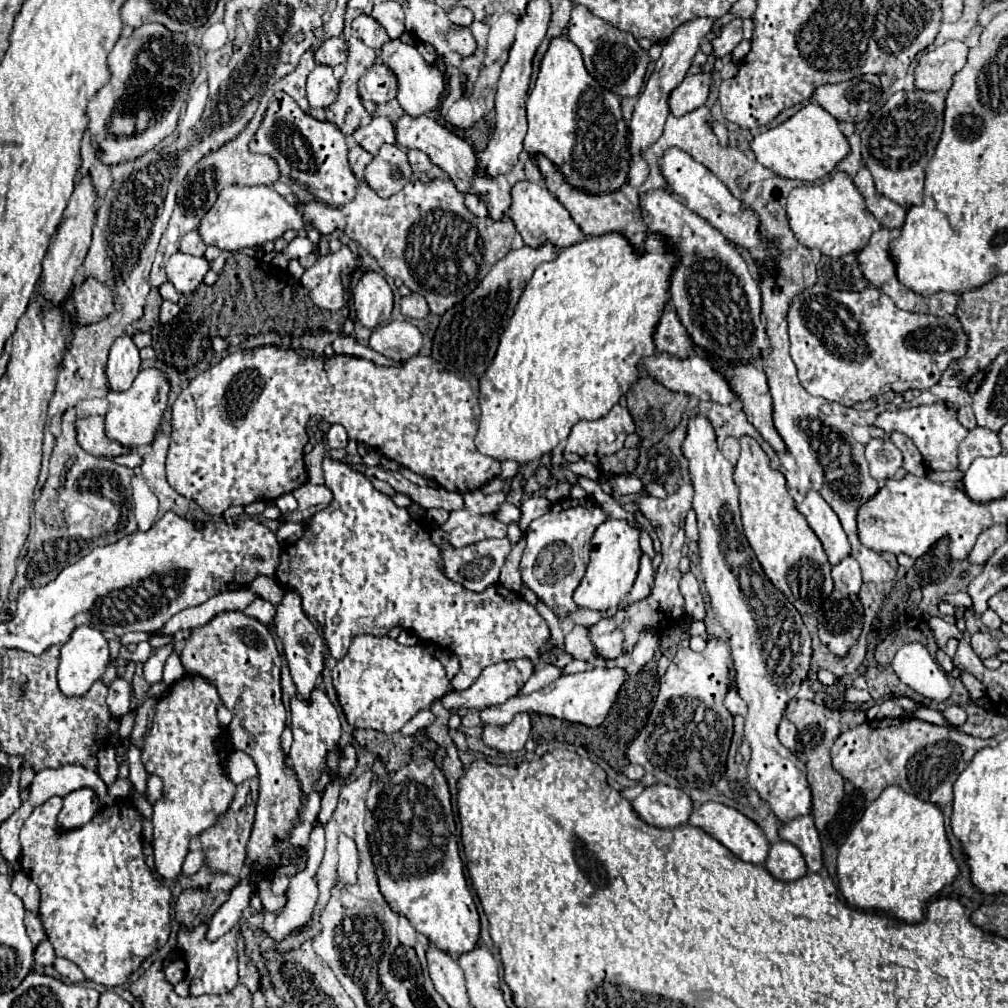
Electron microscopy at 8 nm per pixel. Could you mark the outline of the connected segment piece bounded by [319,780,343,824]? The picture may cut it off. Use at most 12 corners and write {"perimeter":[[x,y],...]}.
{"perimeter":[[343,780],[331,782],[321,798],[319,822],[327,824],[337,808]]}

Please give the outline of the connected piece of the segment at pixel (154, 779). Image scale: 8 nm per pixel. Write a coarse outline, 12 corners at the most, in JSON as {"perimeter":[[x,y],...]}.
{"perimeter":[[157,774],[147,778],[147,800],[157,802],[163,788]]}

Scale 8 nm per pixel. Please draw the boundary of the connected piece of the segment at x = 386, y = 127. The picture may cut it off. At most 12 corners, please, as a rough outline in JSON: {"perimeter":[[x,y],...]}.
{"perimeter":[[385,116],[353,132],[369,154],[395,144],[395,126]]}

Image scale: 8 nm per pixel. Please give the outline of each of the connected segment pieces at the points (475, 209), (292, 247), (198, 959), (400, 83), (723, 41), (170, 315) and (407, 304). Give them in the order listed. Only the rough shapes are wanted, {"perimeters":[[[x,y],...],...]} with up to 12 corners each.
{"perimeters":[[[473,194],[465,196],[467,206],[477,218],[487,216],[485,204]],[[309,238],[289,242],[275,258],[299,258],[317,252]],[[209,922],[181,928],[191,994],[227,994],[237,978],[235,926],[215,942]],[[389,40],[383,62],[397,74],[397,100],[419,118],[439,108],[445,72],[415,46]],[[735,18],[713,40],[713,54],[727,56],[743,40],[743,20]],[[167,300],[161,304],[159,320],[169,322],[179,314],[179,306]],[[421,294],[401,298],[401,312],[407,318],[425,318],[429,306]]]}

